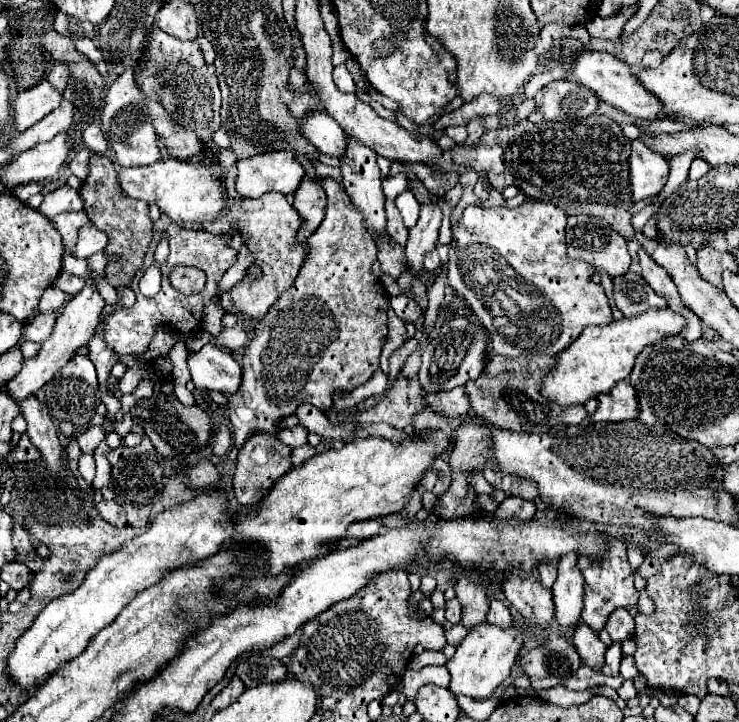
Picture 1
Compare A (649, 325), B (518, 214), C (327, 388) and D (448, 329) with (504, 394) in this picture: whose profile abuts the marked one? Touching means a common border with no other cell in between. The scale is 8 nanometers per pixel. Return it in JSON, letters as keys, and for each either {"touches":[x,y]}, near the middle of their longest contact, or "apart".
{"A":{"touches":[552,400]},"B":{"touches":[522,355]},"C":"apart","D":{"touches":[482,371]}}

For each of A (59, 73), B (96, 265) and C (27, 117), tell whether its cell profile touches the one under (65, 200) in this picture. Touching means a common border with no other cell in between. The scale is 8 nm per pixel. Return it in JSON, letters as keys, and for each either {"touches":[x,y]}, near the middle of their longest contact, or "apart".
{"A":"apart","B":"apart","C":"apart"}

